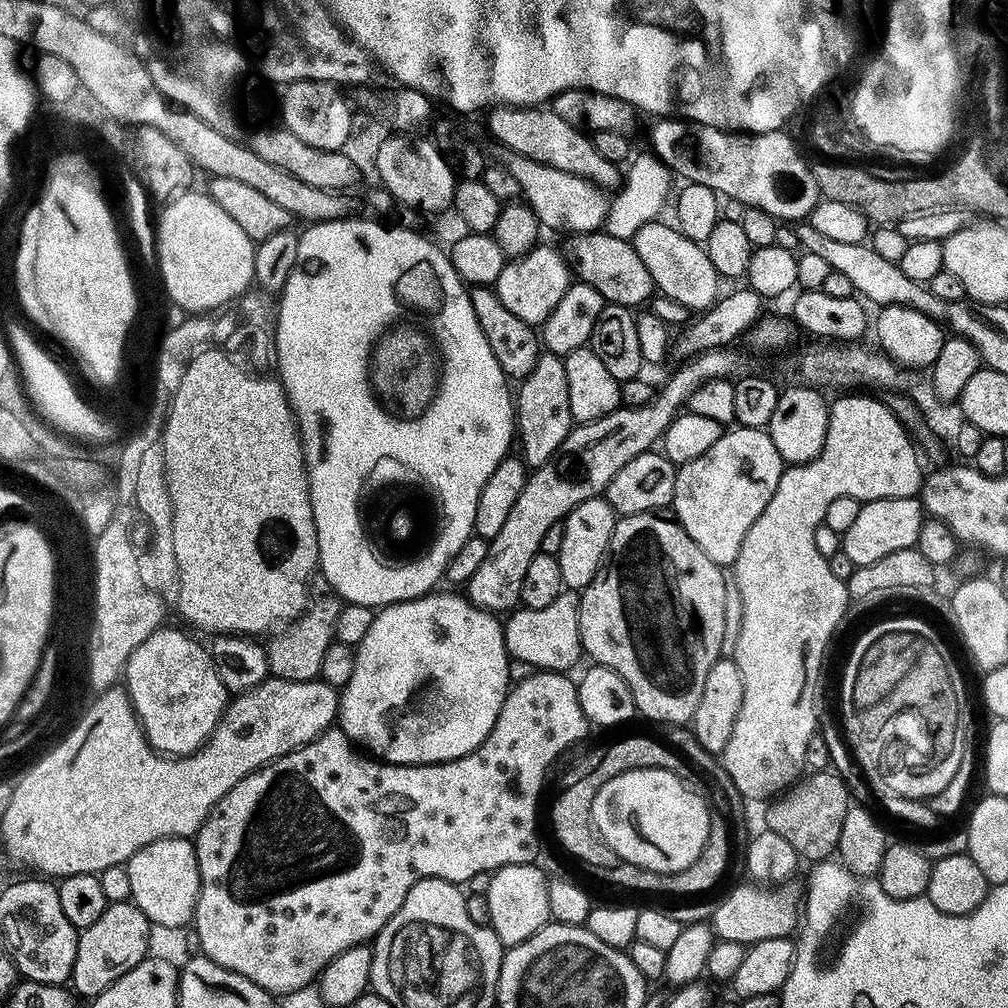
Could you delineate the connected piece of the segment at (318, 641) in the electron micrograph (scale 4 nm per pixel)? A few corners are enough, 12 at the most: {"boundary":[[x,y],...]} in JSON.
{"boundary":[[335,595],[267,641],[268,671],[319,677],[342,607]]}

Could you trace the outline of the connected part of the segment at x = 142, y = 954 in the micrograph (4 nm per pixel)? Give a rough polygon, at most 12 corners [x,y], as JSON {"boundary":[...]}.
{"boundary":[[112,902],[78,938],[71,987],[102,995],[148,955],[154,926]]}

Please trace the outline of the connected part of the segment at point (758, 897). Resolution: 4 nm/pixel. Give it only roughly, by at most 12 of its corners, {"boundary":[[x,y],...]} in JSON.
{"boundary":[[792,882],[740,884],[712,912],[721,940],[791,937],[802,916]]}

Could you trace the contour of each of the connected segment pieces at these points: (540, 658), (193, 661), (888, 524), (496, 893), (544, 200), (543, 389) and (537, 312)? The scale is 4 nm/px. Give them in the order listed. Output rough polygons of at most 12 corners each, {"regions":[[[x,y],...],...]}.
{"regions":[[[562,594],[503,621],[509,657],[567,673],[582,657],[580,610]],[[161,626],[122,684],[149,746],[197,752],[230,693],[211,651]],[[916,496],[861,503],[842,533],[859,566],[915,548]],[[535,863],[491,873],[490,926],[505,946],[549,923]],[[505,151],[502,167],[545,229],[603,229],[596,185]],[[541,351],[514,392],[529,469],[572,433],[561,357]],[[537,246],[505,263],[498,302],[533,326],[558,306],[568,261]]]}

